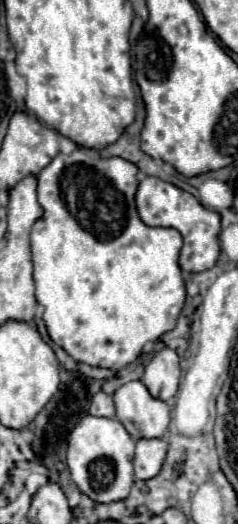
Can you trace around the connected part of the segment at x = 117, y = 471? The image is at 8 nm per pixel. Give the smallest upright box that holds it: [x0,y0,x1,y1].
[67,416,135,502]

